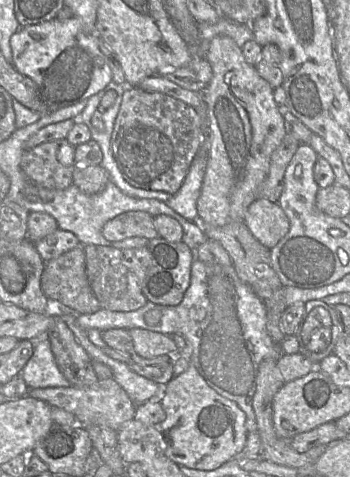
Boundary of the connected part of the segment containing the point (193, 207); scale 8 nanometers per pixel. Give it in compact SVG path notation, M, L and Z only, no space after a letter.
M200 147L191 163L182 187L166 202L171 209L181 216L196 223L201 223L197 201L201 193L208 154L209 152L202 151Z

